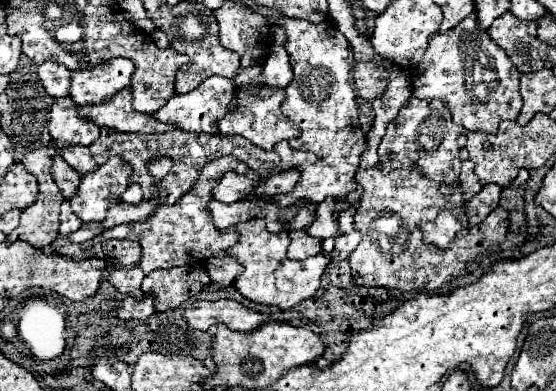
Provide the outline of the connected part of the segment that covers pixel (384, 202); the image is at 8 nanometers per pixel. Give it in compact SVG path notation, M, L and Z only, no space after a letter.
M407 157L401 159L401 167L389 173L381 171L381 165L373 165L367 169L357 169L355 181L363 187L363 199L355 213L355 229L361 233L361 243L349 257L351 273L359 275L359 281L365 287L387 287L401 291L427 291L435 293L453 279L465 275L467 261L479 255L483 249L489 249L495 243L505 241L509 231L509 211L497 207L483 223L473 225L465 235L455 237L453 243L445 251L425 245L421 237L421 229L417 229L419 221L435 219L443 209L452 209L451 203L445 199L449 195L449 187L445 183L435 183L427 179L421 167Z

